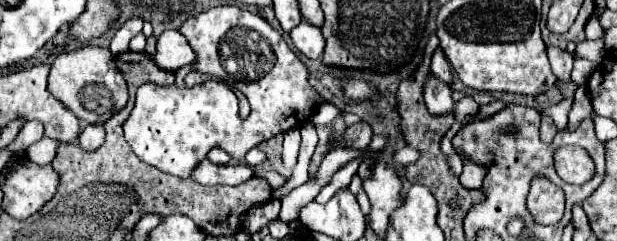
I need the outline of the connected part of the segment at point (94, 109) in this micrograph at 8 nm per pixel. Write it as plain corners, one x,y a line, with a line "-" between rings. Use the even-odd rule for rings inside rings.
86,45
68,53
60,53
52,63
47,83
48,91
84,123
102,125
128,101
126,81
116,67
114,55
106,47

